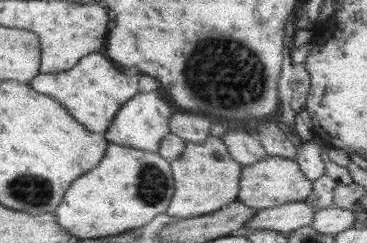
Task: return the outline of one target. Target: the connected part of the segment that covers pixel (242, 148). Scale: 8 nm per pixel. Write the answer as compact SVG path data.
M243 130L241 132L228 132L223 137L223 141L229 147L231 157L242 165L253 164L269 156L258 138Z

